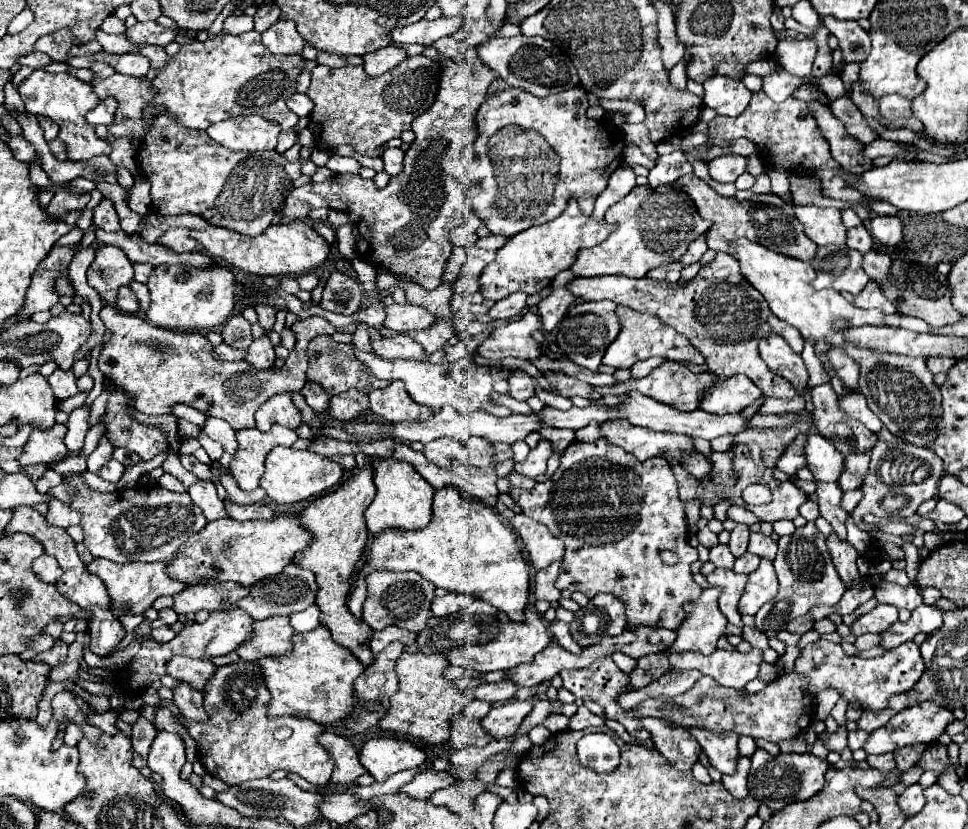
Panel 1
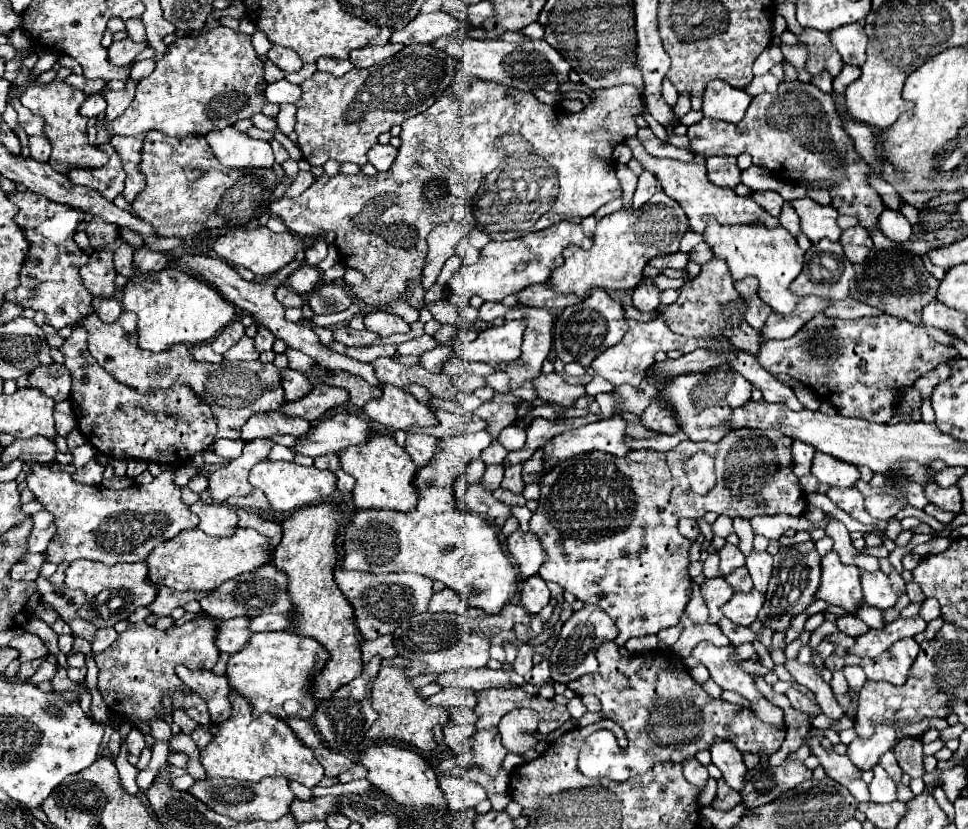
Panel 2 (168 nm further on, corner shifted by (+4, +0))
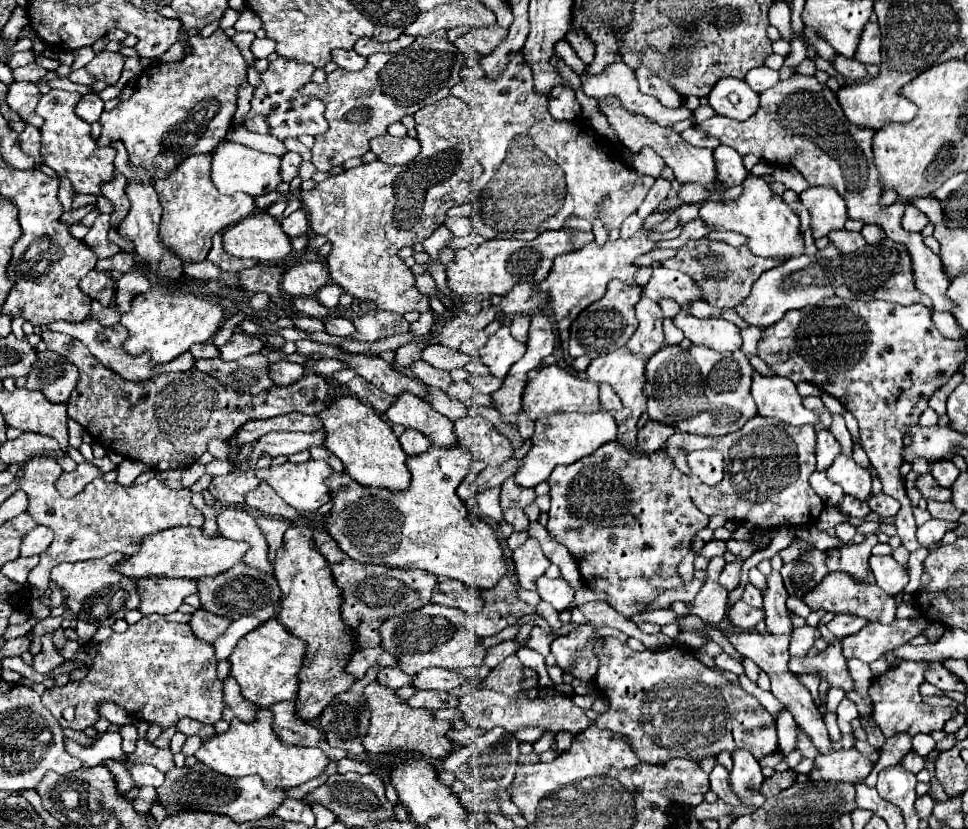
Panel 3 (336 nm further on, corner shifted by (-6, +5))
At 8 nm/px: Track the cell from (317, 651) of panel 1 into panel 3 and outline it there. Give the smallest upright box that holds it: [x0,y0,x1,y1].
[230,620,306,708]

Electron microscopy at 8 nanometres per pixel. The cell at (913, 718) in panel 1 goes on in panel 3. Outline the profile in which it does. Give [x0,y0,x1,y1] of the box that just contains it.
[808,748,874,782]

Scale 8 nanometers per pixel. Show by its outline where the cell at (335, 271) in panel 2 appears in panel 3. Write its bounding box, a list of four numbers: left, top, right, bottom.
[316,284,343,309]

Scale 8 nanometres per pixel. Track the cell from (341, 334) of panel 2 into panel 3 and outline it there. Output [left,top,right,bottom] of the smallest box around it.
[326,318,354,336]

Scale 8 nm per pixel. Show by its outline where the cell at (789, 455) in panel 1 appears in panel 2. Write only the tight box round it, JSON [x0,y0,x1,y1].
[792,441,816,477]

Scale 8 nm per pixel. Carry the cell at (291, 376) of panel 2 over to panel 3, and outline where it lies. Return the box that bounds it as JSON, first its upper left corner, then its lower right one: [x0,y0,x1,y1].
[270,360,304,386]

